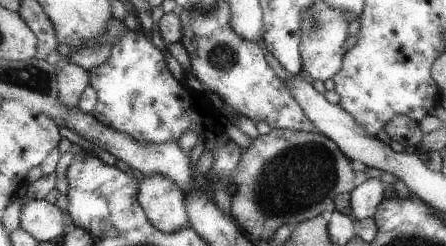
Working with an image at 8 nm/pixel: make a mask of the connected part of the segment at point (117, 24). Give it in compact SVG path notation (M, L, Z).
M109 18L103 34L93 40L85 40L85 47L97 44L111 44L111 56L105 64L91 68L91 83L97 94L97 104L93 116L109 128L129 134L131 138L145 144L173 142L184 132L195 132L198 142L213 152L211 176L215 184L221 180L234 189L231 178L241 164L242 148L225 133L225 126L219 120L223 116L207 101L204 92L197 92L173 78L167 70L167 56L139 30L129 30L121 20Z

